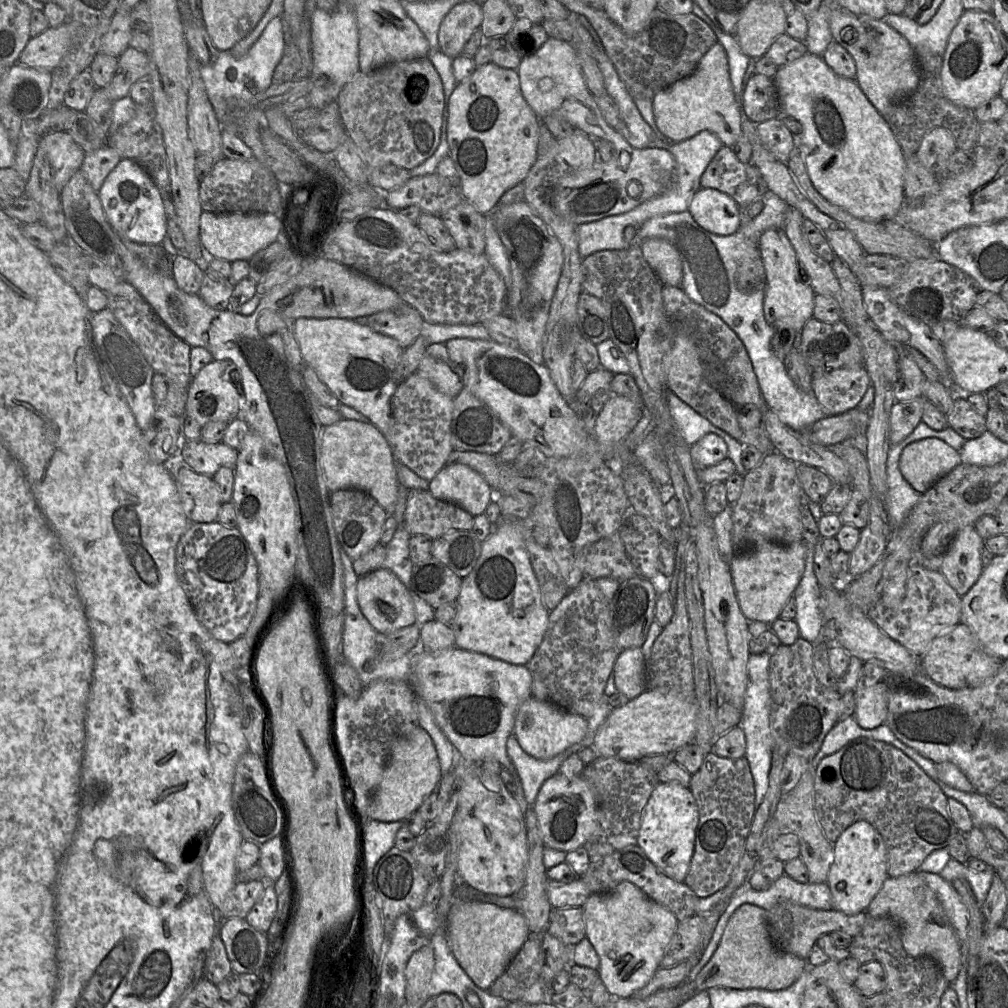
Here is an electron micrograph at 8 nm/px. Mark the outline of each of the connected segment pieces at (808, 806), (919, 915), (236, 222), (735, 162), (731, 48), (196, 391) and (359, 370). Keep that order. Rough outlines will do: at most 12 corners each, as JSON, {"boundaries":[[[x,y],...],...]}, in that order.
{"boundaries":[[[811,767],[772,818],[799,839],[811,883],[826,883],[833,844],[814,807]],[[917,872],[888,877],[871,917],[898,921],[906,953],[933,958],[948,982],[961,962],[957,934]],[[271,213],[200,214],[201,246],[249,260],[274,242]],[[723,145],[700,185],[747,208],[767,184],[753,163]],[[696,2],[692,12],[711,27],[725,48],[730,80],[743,111],[743,80],[753,58],[736,36],[717,27]],[[213,359],[192,377],[185,415],[201,426],[237,418],[240,372]],[[297,318],[303,362],[384,435],[404,348],[351,319]]]}

